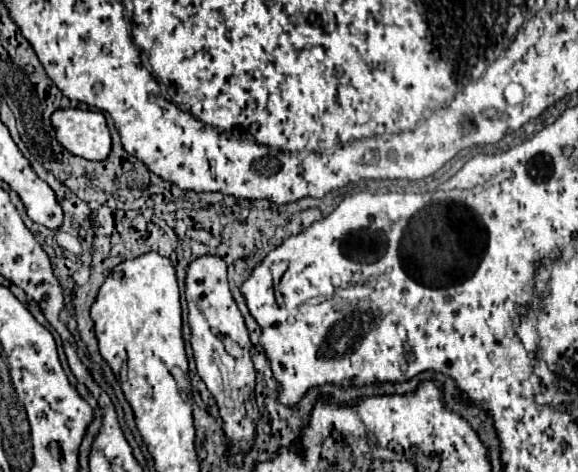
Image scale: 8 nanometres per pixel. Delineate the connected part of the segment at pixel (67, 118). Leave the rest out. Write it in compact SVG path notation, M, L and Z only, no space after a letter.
M57 109L51 117L57 141L73 155L105 161L111 153L111 133L101 111Z

